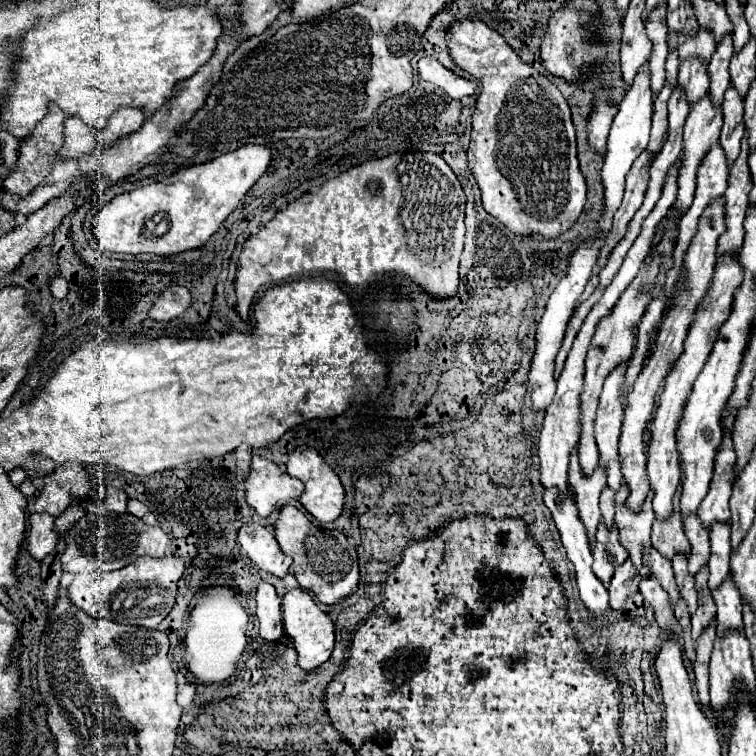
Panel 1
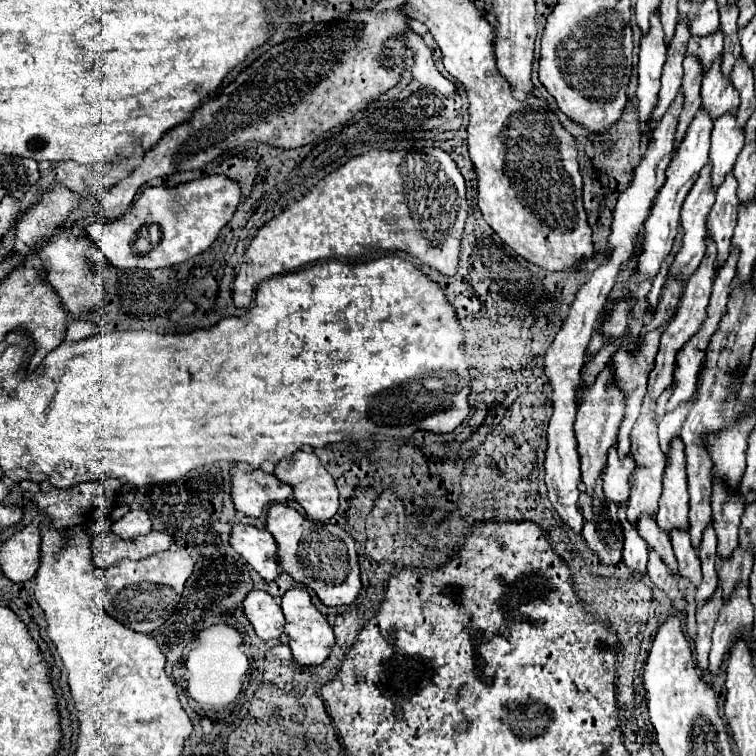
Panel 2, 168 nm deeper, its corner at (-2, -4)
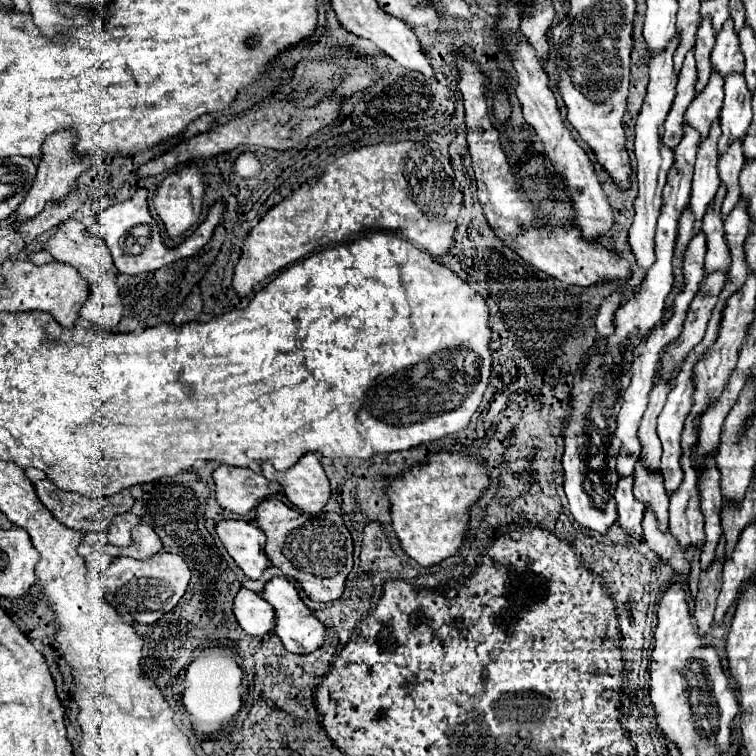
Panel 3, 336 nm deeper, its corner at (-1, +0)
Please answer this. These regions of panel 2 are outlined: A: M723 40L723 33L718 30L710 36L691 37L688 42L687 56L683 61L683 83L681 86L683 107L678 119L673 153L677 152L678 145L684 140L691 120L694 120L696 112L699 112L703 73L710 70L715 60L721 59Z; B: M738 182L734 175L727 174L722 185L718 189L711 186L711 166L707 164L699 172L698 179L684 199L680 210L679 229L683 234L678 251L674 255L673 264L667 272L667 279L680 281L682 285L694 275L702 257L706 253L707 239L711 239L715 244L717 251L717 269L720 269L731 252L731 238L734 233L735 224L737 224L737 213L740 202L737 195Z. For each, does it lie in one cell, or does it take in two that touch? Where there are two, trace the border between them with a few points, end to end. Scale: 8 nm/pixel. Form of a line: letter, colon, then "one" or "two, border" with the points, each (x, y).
A: two, border (687, 53), (696, 58), (703, 72)
B: two, border (715, 189), (714, 203), (707, 214), (704, 224), (708, 237)

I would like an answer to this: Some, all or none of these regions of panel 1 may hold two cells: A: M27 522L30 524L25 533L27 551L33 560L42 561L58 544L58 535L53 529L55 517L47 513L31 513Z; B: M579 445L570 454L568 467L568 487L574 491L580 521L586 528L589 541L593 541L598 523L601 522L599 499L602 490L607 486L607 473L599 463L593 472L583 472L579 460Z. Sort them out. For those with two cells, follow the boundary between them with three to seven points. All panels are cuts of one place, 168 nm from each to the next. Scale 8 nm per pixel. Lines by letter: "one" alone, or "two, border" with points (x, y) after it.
A: one
B: one

